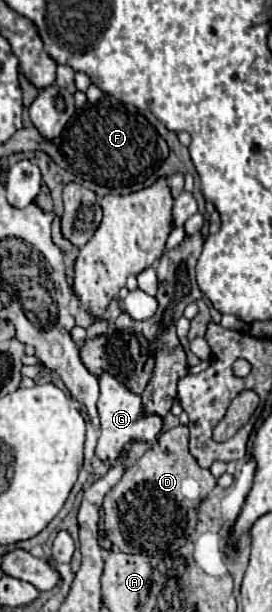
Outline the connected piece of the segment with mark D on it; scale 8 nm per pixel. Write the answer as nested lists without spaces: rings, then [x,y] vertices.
[[[185,425],[161,433],[155,445],[105,495],[105,531],[119,551],[165,555],[185,545],[193,535],[195,509],[213,491],[217,479],[209,469],[199,467],[197,459],[187,451],[187,441],[189,429]]]

